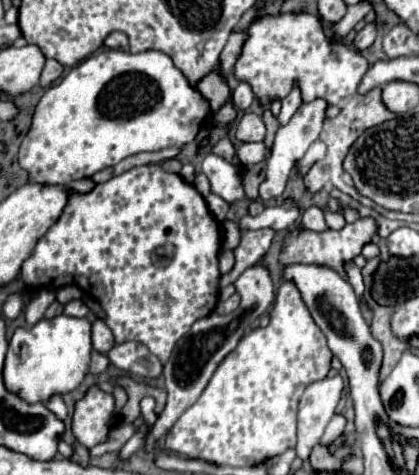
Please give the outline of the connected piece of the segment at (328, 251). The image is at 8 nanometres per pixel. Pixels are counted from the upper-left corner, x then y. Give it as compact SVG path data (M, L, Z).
M359 218L353 224L345 224L341 230L323 230L323 232L313 232L313 230L291 230L285 236L283 242L283 254L285 258L281 260L281 266L289 264L317 264L317 266L329 266L335 272L339 272L343 278L347 278L345 264L353 262L355 256L361 254L363 246L371 242L371 238L377 234L379 226L373 218Z

